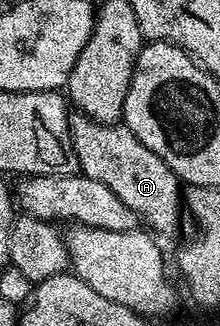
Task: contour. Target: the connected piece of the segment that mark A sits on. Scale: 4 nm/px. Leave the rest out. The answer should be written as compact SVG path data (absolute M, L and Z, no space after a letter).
M74 111L70 114L70 134L81 176L104 183L108 191L114 192L128 207L132 207L139 222L147 230L155 234L170 233L177 227L182 213L184 217L184 201L180 189L178 193L178 176L171 171L168 163L164 163L164 159L160 159L160 155L148 151L148 147L136 139L132 130L122 123L101 125L91 117Z

